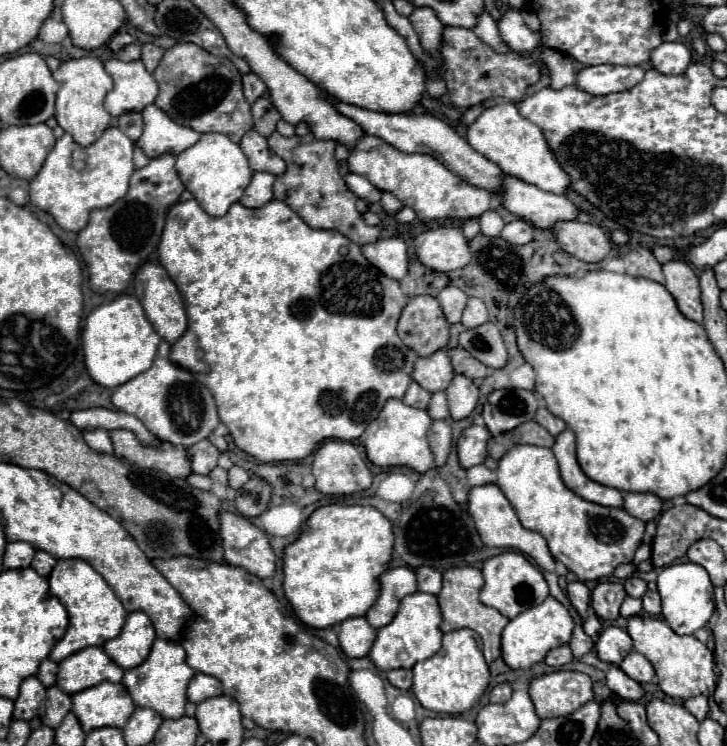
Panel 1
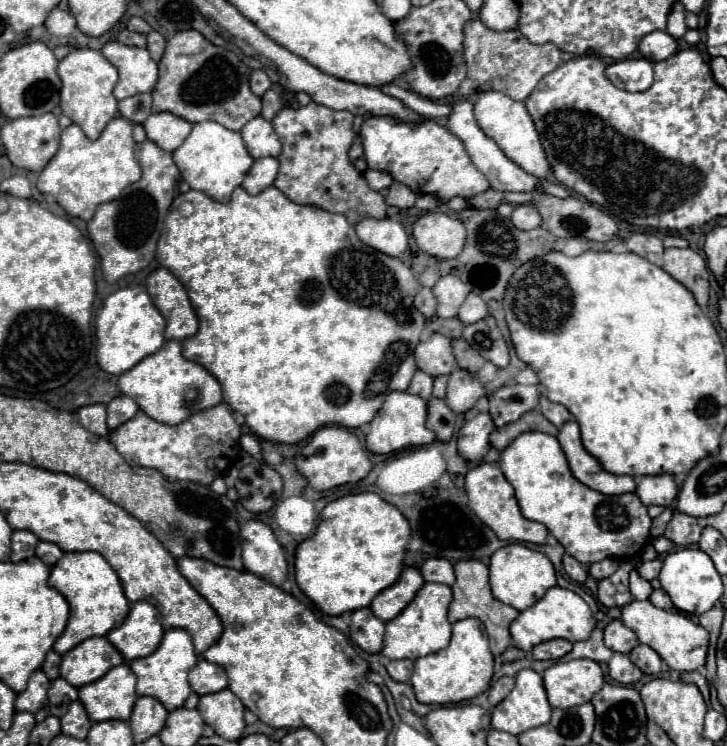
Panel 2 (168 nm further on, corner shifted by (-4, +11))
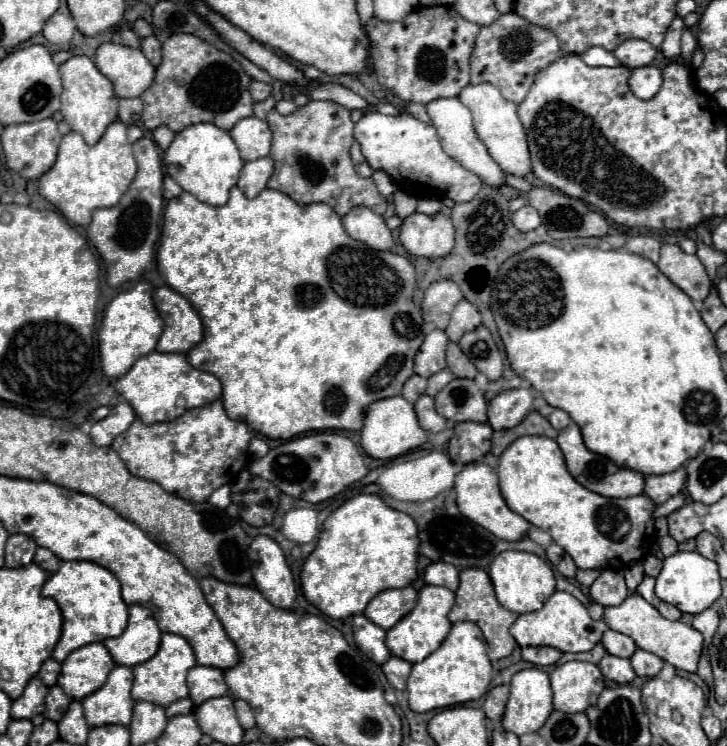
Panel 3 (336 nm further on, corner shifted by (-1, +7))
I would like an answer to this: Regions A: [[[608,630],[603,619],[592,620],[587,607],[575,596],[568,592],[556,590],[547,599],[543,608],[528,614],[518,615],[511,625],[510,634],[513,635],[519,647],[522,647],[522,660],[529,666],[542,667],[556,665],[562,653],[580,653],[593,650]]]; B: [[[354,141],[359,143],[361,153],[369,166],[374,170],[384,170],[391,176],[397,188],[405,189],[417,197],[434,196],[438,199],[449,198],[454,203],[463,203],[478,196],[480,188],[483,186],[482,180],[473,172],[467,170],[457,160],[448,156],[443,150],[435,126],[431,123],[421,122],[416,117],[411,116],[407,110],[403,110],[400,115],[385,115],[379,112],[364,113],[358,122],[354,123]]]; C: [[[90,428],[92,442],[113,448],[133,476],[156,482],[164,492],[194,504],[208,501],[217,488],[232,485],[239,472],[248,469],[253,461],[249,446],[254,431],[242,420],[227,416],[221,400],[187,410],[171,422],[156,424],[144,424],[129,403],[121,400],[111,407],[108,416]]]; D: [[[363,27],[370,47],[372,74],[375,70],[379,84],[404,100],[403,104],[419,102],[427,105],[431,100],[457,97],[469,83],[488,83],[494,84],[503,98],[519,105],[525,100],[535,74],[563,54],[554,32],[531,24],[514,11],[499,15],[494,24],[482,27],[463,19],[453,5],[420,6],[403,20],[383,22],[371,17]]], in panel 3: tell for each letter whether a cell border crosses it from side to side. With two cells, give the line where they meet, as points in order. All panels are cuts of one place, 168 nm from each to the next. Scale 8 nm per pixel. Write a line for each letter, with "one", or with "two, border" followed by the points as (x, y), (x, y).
A: two, border (522, 647), (527, 645), (550, 645), (562, 652)
B: one
C: two, border (136, 417), (110, 443), (110, 446)
D: two, border (482, 27), (475, 36), (474, 47), (469, 58), (470, 82)

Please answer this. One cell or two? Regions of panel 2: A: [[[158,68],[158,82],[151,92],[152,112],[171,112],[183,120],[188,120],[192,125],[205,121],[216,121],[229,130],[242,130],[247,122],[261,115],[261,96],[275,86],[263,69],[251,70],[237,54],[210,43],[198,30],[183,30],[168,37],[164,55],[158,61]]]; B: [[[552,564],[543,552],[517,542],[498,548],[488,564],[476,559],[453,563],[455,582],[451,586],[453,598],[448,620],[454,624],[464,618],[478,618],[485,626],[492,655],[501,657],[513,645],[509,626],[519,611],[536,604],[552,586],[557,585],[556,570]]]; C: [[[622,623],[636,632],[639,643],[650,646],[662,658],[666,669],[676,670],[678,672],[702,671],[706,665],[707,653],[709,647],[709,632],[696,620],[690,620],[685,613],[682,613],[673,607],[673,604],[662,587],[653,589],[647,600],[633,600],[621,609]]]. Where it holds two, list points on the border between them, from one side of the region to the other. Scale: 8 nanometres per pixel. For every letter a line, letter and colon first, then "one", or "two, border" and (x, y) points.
A: two, border (252, 70), (248, 78), (249, 88), (260, 97)
B: two, border (488, 564), (488, 580), (492, 594), (497, 599), (519, 610)
C: two, border (648, 601), (664, 609), (673, 608)

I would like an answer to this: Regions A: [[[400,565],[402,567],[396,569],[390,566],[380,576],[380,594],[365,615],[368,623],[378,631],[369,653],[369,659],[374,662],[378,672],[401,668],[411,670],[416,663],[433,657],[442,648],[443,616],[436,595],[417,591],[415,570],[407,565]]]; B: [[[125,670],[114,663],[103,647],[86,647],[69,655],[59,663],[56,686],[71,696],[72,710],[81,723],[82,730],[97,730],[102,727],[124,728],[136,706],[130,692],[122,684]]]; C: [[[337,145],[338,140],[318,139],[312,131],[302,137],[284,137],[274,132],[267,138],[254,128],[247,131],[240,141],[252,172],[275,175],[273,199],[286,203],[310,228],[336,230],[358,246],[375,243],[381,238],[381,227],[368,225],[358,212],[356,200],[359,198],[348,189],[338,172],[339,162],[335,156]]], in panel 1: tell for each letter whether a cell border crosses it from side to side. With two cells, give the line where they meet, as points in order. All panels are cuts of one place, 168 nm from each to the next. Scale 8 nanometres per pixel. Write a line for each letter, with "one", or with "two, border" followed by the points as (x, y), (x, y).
A: two, border (416, 591), (408, 594), (399, 603), (399, 607), (391, 621), (377, 630)
B: two, border (120, 683), (110, 681), (98, 682), (84, 690), (79, 690), (71, 696)
C: two, border (267, 138), (269, 147), (285, 163), (285, 169), (275, 176)

